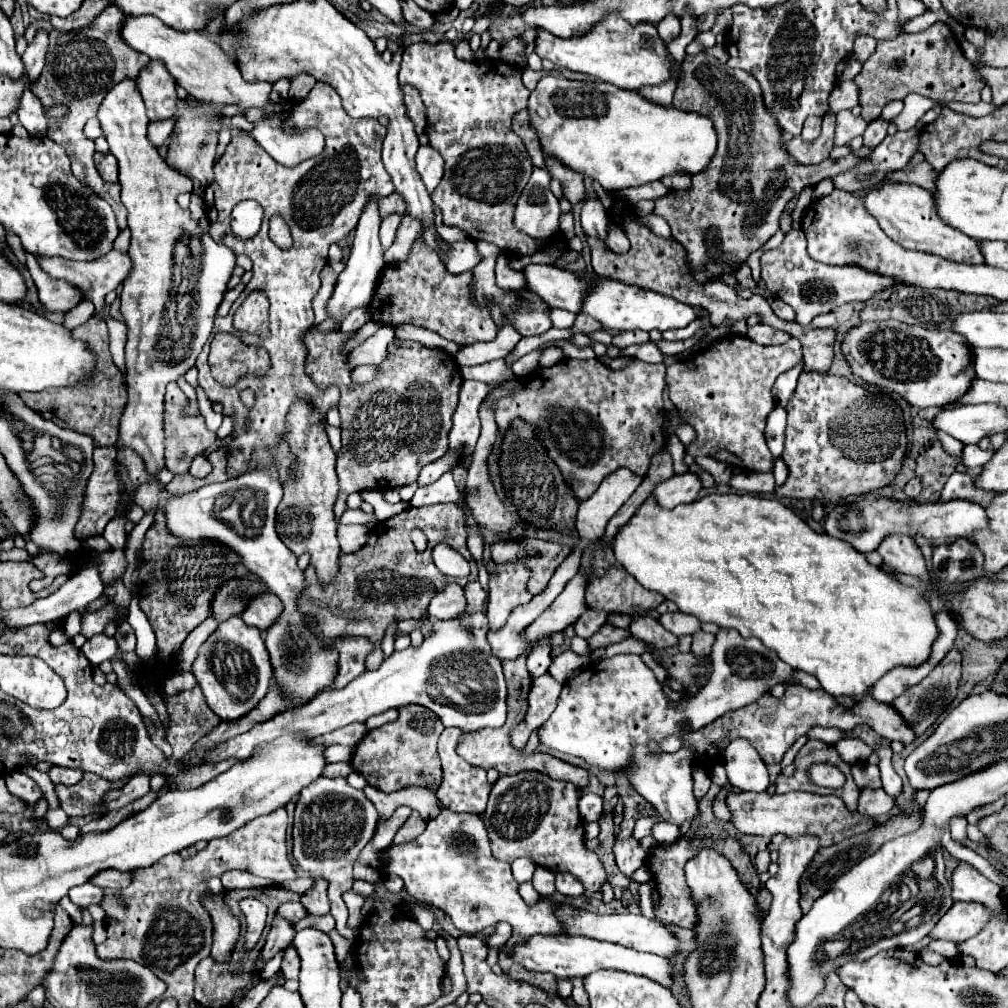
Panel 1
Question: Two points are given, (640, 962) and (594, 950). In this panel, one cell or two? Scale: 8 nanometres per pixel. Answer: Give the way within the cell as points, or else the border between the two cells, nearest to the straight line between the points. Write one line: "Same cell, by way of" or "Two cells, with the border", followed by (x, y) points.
Same cell, by way of (617, 955)

